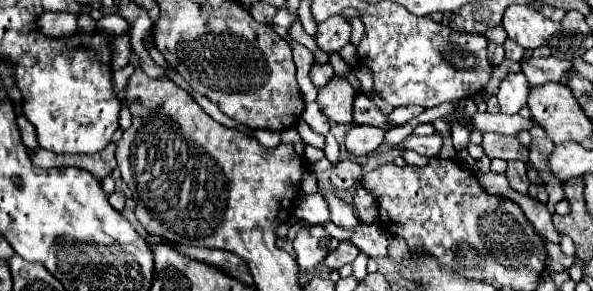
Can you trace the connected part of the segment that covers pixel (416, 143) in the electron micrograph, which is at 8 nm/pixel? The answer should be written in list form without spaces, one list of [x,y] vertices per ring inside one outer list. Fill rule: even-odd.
[[[412,133],[412,135],[408,135],[404,139],[402,145],[404,145],[404,149],[412,149],[412,151],[416,151],[420,155],[436,157],[440,153],[440,149],[442,149],[442,137],[440,137],[440,133],[436,133],[432,137],[418,137],[418,135]]]

